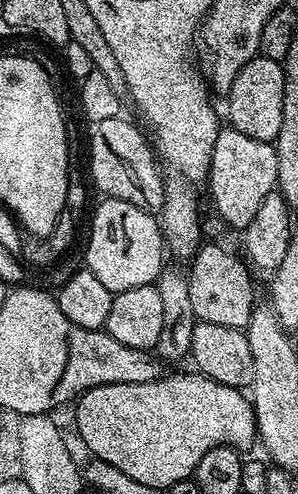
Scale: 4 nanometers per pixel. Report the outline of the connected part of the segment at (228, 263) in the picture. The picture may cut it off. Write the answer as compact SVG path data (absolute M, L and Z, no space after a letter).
M205 242L191 257L187 275L191 306L198 320L215 322L215 326L231 326L239 329L244 329L248 324L255 307L252 276L254 273L250 265L240 255L238 256L233 252L228 252L225 248L220 248L217 244Z

